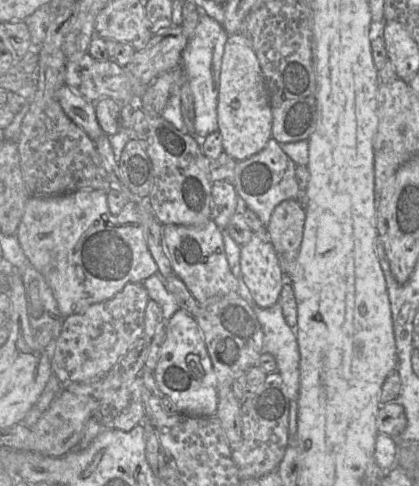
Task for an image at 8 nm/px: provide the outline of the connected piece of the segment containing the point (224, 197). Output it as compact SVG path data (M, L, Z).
M217 181L212 185L212 219L225 230L232 216L242 210L242 203L231 182Z

